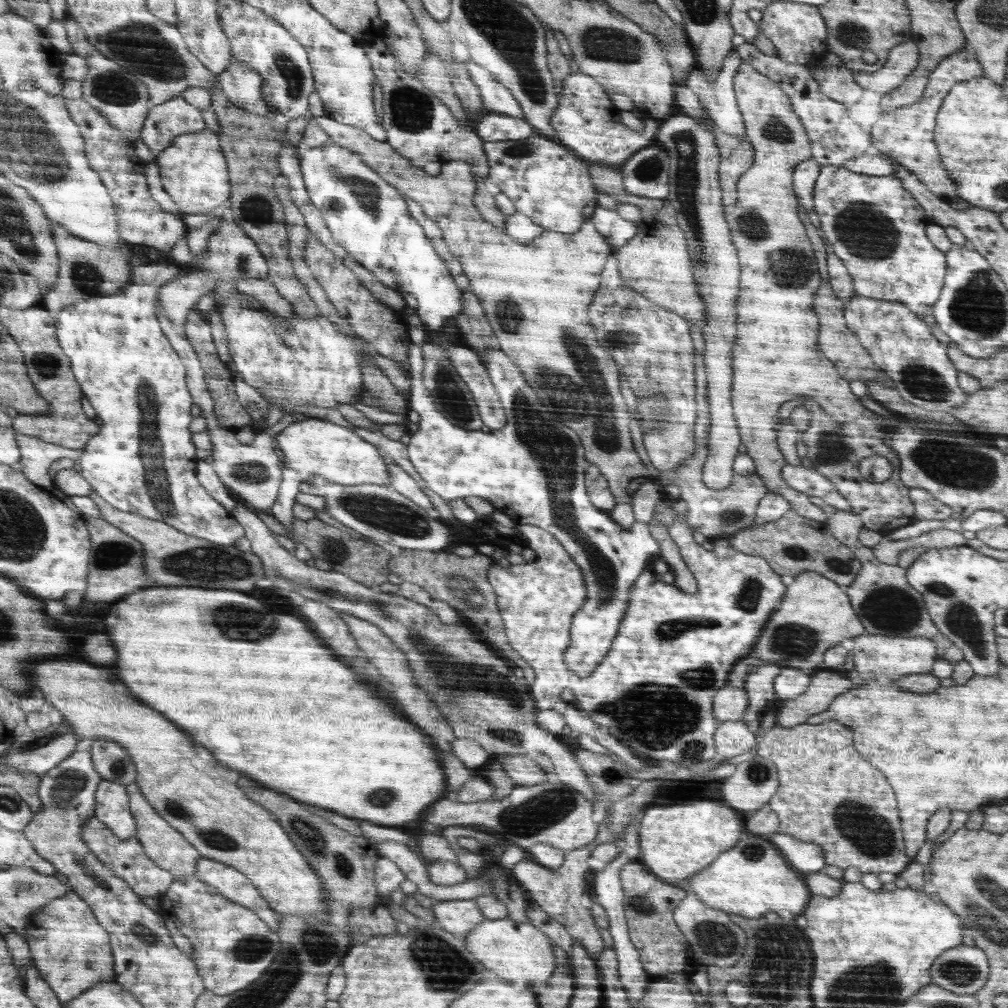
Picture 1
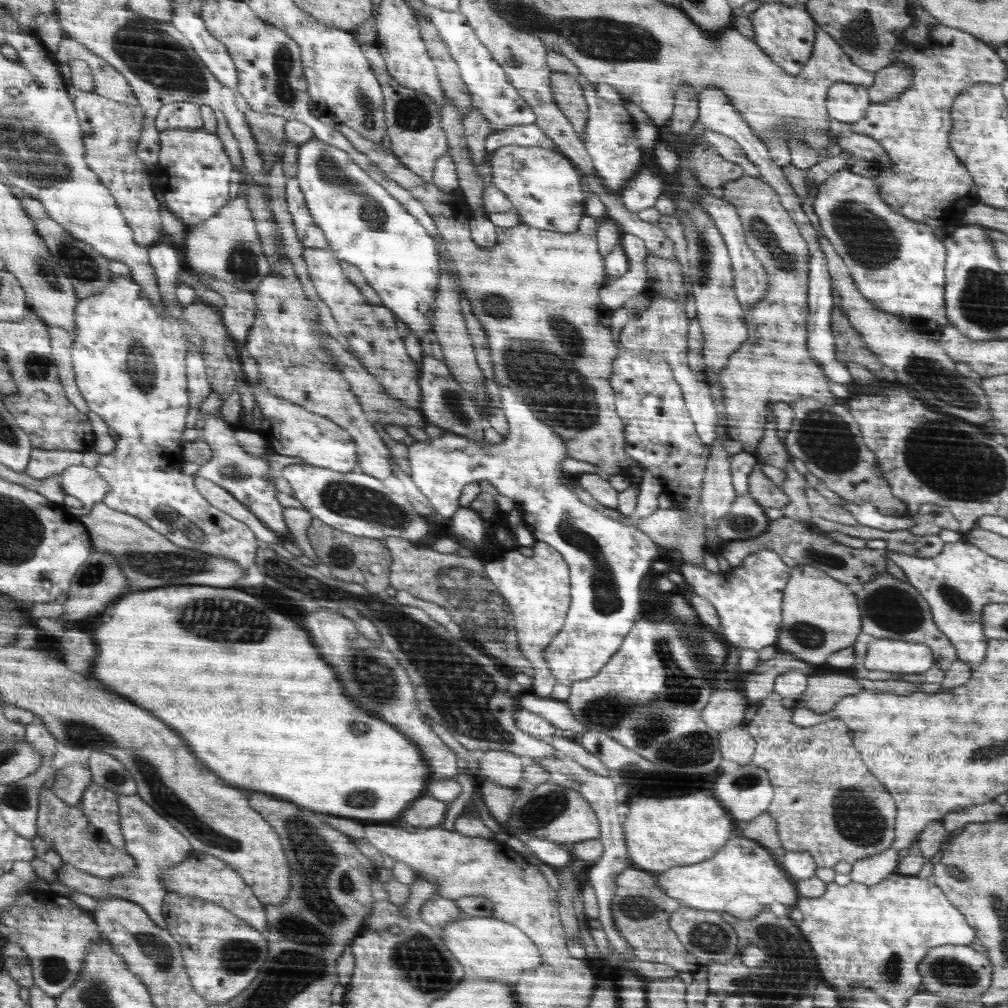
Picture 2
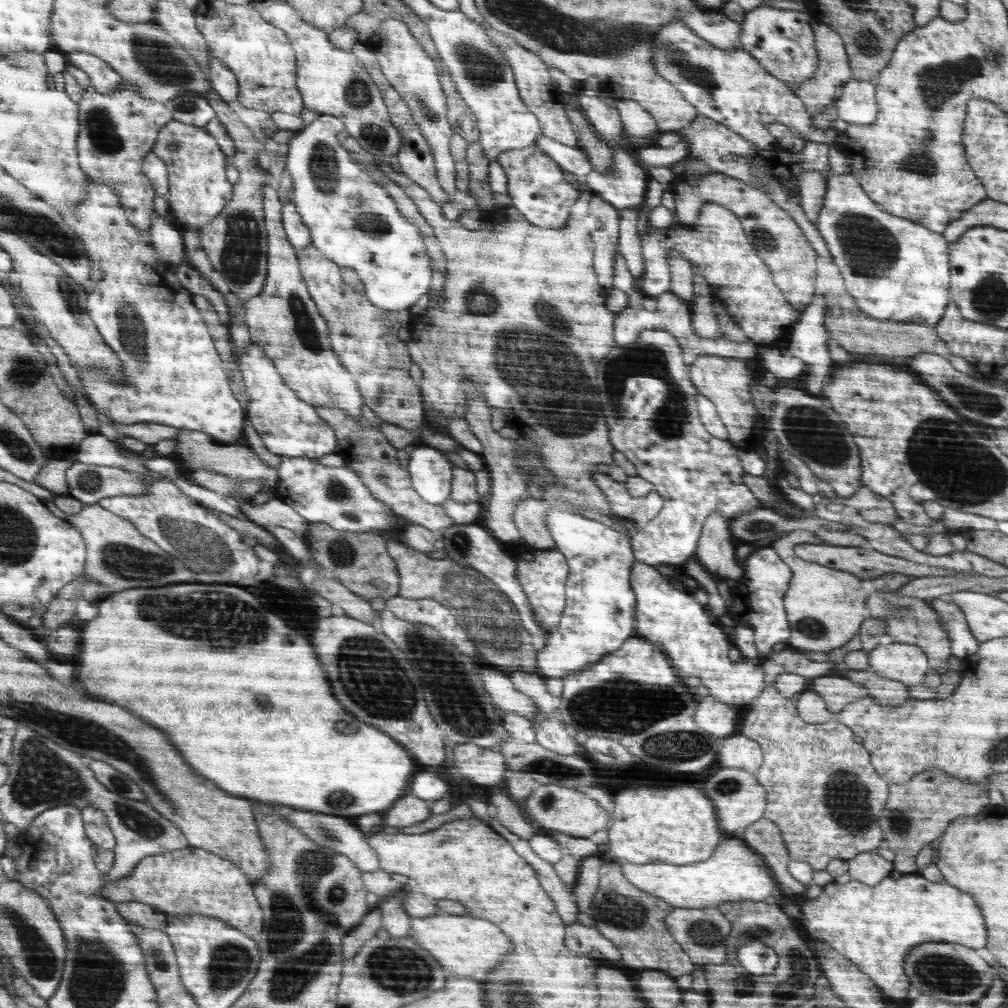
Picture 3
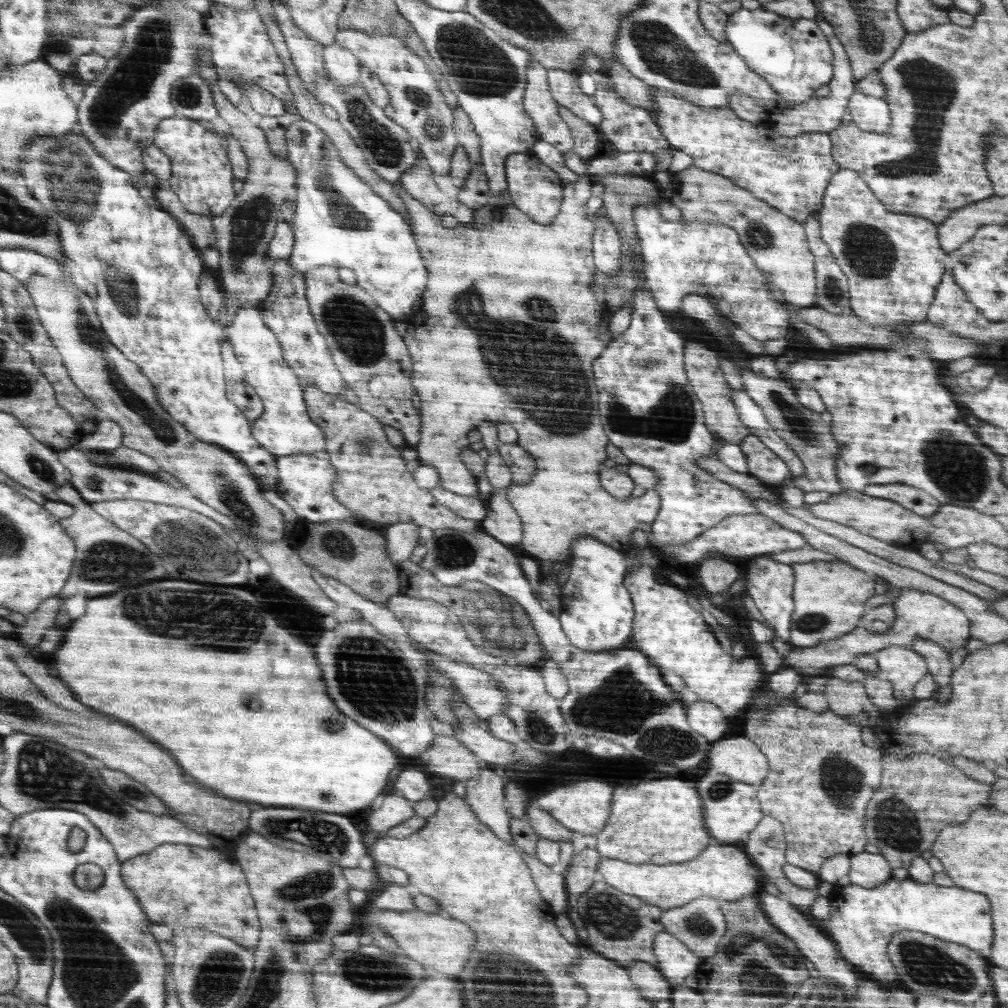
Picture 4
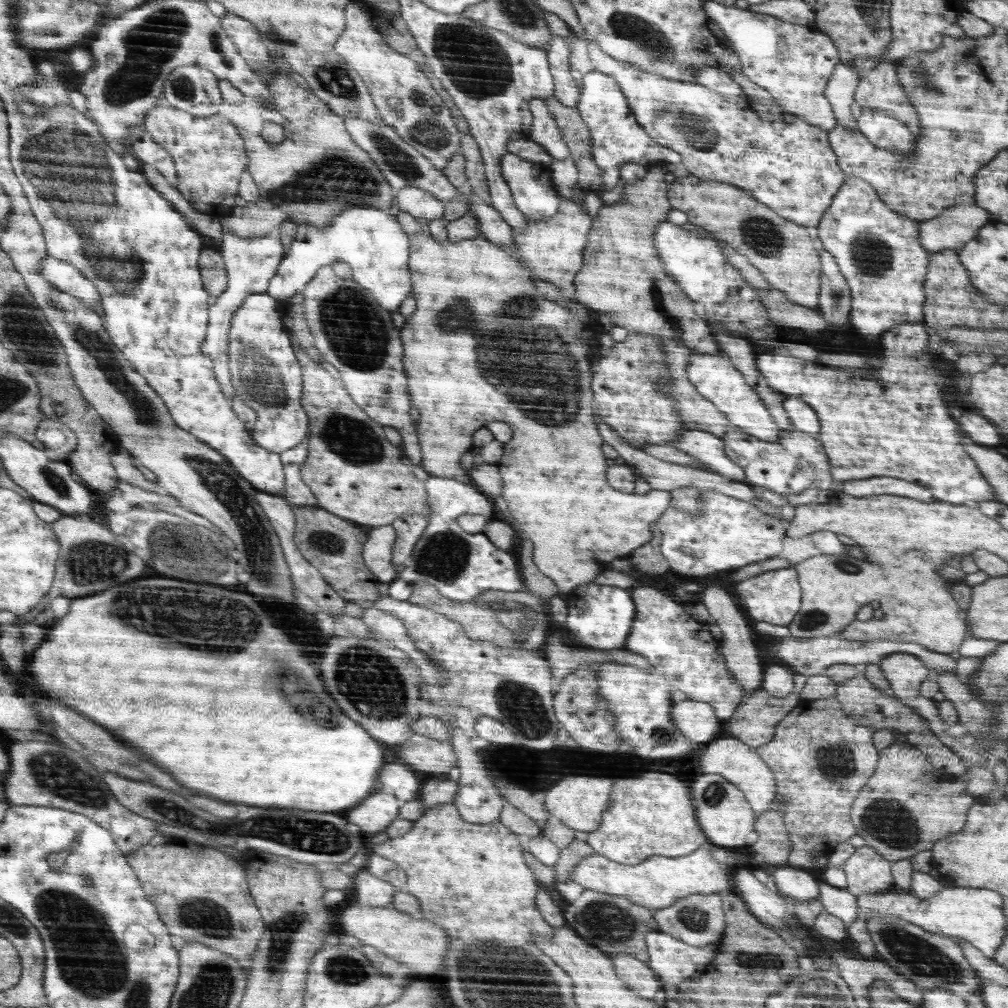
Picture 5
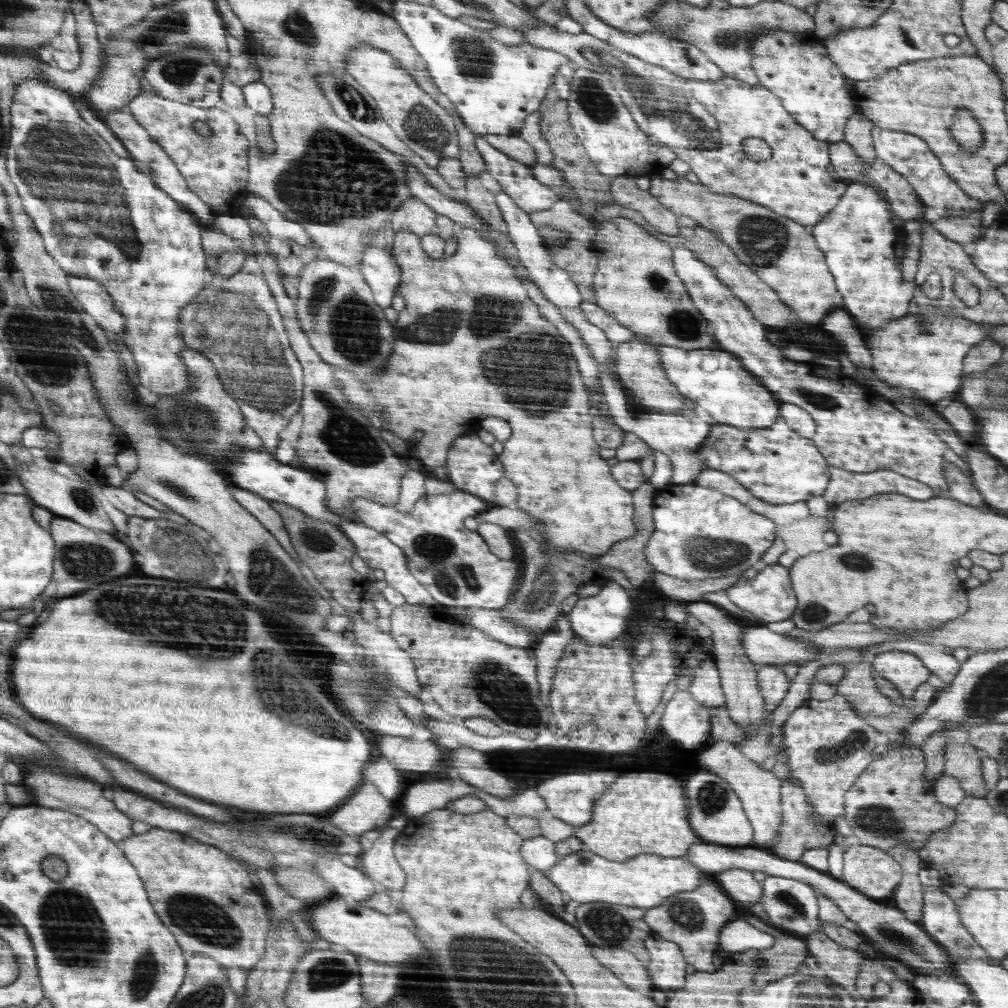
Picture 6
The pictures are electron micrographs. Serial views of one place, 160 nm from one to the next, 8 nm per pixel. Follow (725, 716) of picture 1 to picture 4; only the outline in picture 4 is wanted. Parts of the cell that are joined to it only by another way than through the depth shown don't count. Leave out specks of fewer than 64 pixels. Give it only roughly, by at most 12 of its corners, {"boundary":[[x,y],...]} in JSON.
{"boundary":[[699,700],[689,706],[691,726],[712,744],[728,728],[721,707]]}

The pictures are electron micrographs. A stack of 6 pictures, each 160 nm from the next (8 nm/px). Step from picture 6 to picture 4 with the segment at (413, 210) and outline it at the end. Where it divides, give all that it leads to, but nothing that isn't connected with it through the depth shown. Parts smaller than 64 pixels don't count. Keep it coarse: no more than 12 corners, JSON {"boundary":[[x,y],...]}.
{"boundary":[[420,159],[400,178],[412,198],[440,217],[470,222],[474,209],[440,191],[431,165]]}

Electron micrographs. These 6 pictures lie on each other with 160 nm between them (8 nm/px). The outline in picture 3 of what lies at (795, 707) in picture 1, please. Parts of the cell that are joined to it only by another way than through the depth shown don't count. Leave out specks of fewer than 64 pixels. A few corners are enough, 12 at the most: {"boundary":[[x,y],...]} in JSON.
{"boundary":[[842,673],[813,679],[830,712],[866,697],[867,688]]}

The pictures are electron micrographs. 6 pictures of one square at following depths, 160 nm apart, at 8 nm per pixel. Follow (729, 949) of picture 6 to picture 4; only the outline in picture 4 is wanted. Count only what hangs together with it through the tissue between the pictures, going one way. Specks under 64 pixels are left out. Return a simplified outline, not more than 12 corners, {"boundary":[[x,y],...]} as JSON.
{"boundary":[[668,932],[653,940],[657,968],[674,986],[700,956]]}

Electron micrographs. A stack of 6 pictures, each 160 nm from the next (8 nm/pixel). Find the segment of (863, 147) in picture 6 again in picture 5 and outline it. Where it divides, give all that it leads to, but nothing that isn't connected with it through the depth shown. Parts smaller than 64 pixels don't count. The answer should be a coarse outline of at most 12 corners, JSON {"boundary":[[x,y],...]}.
{"boundary":[[835,66],[826,95],[839,123],[861,134],[850,112],[860,77]]}

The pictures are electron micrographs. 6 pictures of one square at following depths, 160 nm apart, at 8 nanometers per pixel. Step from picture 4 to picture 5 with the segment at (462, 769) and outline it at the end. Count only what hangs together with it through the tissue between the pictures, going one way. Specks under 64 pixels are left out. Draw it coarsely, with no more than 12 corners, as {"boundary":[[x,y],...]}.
{"boundary":[[422,734],[396,746],[409,768],[447,774],[458,765],[448,740]]}

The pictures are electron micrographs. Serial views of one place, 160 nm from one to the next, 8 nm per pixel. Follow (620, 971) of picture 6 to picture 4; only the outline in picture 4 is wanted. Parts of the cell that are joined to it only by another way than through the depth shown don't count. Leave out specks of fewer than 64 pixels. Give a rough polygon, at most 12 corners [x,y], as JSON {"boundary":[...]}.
{"boundary":[[647,962],[628,964],[635,987],[651,1000],[670,1000],[671,982]]}

